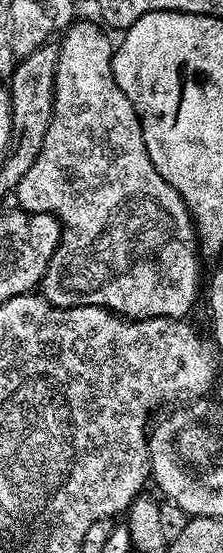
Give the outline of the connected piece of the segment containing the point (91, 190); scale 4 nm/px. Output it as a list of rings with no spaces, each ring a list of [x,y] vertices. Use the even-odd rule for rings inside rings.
[[[79,18],[66,28],[57,44],[58,64],[54,78],[52,121],[48,125],[48,133],[44,135],[44,145],[36,161],[32,161],[32,169],[24,173],[16,192],[17,206],[21,210],[31,213],[53,213],[62,224],[62,239],[58,243],[58,248],[52,253],[52,261],[48,261],[48,269],[42,278],[40,291],[49,303],[55,303],[57,307],[105,307],[115,315],[125,315],[127,319],[181,319],[189,316],[189,311],[193,309],[194,302],[198,299],[198,286],[201,283],[203,286],[204,283],[198,232],[194,230],[194,221],[190,218],[190,210],[187,209],[184,200],[176,193],[176,189],[172,189],[172,185],[168,185],[168,181],[164,181],[164,177],[160,177],[156,165],[152,165],[148,157],[148,149],[144,145],[142,126],[136,109],[132,101],[128,101],[124,89],[116,85],[115,44],[113,42],[110,44],[110,39],[105,35],[107,32],[101,22],[93,23],[90,19],[81,19]]]

